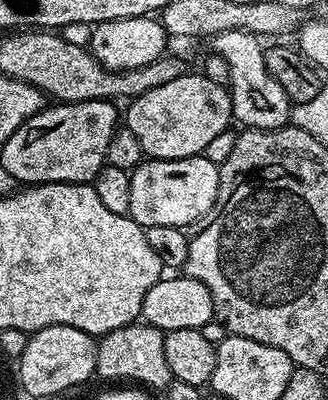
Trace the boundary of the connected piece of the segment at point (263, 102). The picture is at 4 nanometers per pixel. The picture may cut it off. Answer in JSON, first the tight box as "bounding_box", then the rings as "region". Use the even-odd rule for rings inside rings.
{"bounding_box":[212,29,291,129],"region":[[[241,29],[235,31],[223,31],[218,37],[212,38],[212,52],[223,55],[227,59],[227,67],[231,67],[231,79],[228,83],[228,90],[233,99],[233,116],[236,124],[241,124],[245,129],[281,129],[291,121],[291,102],[287,99],[287,91],[275,83],[271,71],[267,71],[265,62],[265,49],[262,42],[251,33],[245,33]]]}

